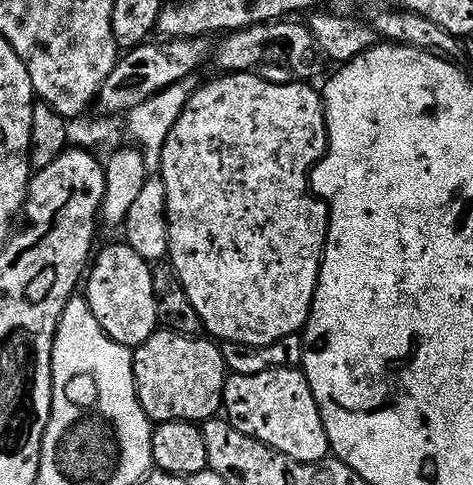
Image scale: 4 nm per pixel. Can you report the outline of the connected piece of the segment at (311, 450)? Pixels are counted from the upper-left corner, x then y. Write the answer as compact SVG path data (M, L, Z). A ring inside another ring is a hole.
M273 368L257 374L232 374L224 383L222 410L226 415L226 421L235 430L266 443L277 454L285 454L299 462L314 463L322 462L329 457L330 447L322 424L322 416L318 412L314 392L310 392L310 384L304 379L303 369Z

